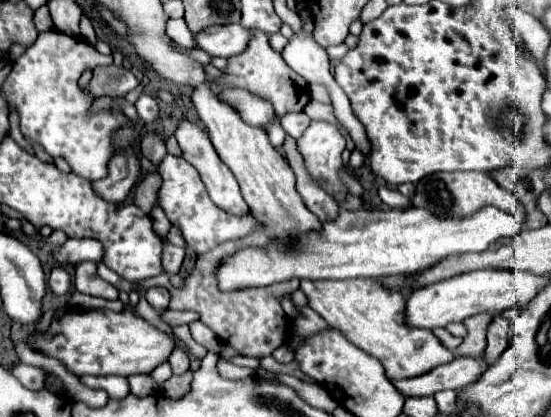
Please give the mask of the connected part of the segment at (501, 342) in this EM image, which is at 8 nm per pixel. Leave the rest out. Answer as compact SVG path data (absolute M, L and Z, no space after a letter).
M494 316L494 320L488 326L488 346L486 346L486 356L492 358L492 362L506 350L506 346L510 344L512 338L512 330L510 330L510 320L506 320L504 316Z

